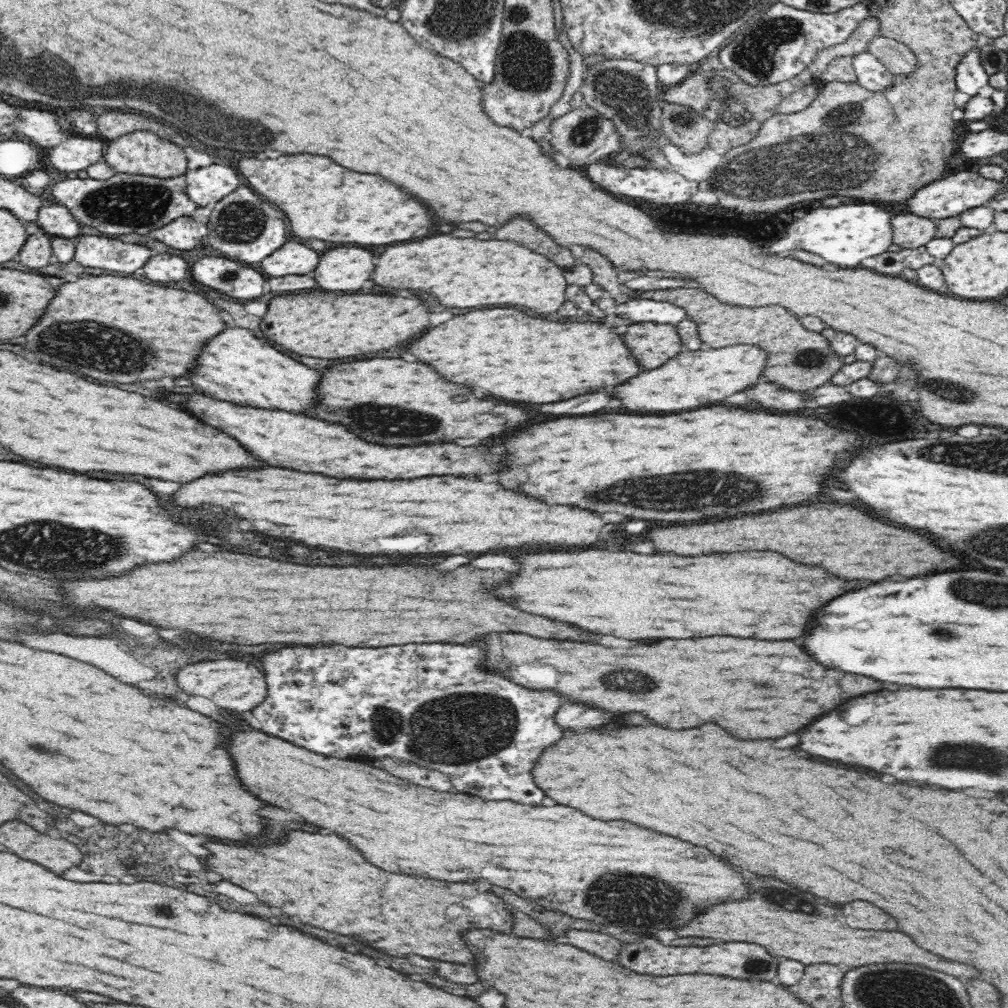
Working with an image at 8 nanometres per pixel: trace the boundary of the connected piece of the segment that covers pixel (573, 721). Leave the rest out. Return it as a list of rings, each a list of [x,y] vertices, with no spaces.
[[[568,702],[564,704],[556,716],[554,716],[554,722],[560,726],[560,728],[570,728],[570,730],[580,730],[580,728],[594,728],[594,726],[600,726],[602,722],[610,722],[612,714],[600,714],[600,710],[594,710],[594,708],[588,708],[588,706],[582,706],[582,704],[574,704],[574,702]]]

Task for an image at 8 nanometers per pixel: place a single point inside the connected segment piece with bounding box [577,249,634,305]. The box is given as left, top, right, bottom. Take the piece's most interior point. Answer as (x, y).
(604, 275)

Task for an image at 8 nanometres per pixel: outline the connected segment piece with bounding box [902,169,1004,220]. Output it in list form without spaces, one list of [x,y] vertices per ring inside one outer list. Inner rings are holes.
[[[969,169],[959,173],[952,173],[940,180],[934,180],[924,186],[920,186],[906,202],[902,202],[904,214],[914,214],[928,220],[959,217],[968,210],[984,205],[984,202],[996,192],[1004,190],[1001,182],[984,179],[978,170]]]

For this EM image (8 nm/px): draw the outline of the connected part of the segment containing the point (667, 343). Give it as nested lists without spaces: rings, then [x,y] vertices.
[[[632,323],[621,329],[620,336],[624,336],[622,340],[626,342],[628,350],[646,370],[662,366],[666,360],[684,350],[676,327],[672,325]]]

